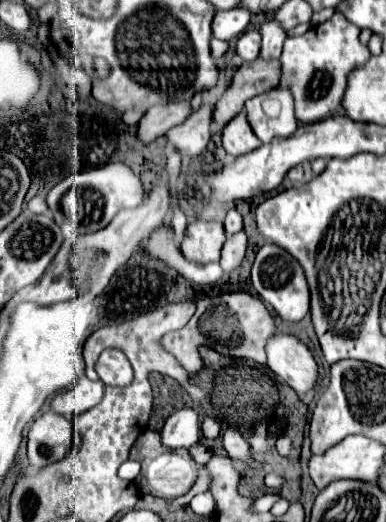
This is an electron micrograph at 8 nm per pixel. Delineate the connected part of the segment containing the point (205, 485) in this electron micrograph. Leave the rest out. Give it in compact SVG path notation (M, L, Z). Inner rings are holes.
M198 464L198 480L196 480L196 484L194 484L194 488L190 492L192 494L206 492L206 490L210 490L210 484L212 484L212 476L210 476L206 464Z

